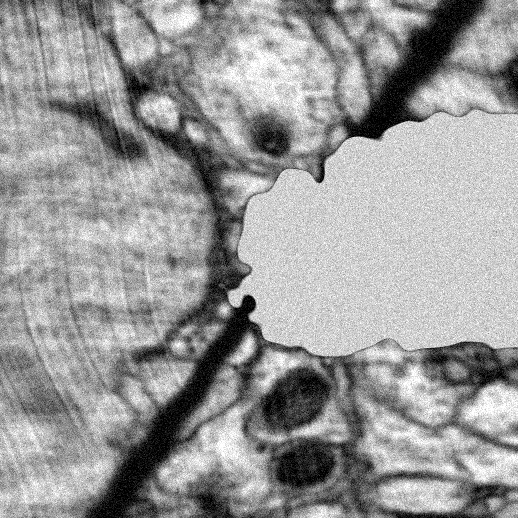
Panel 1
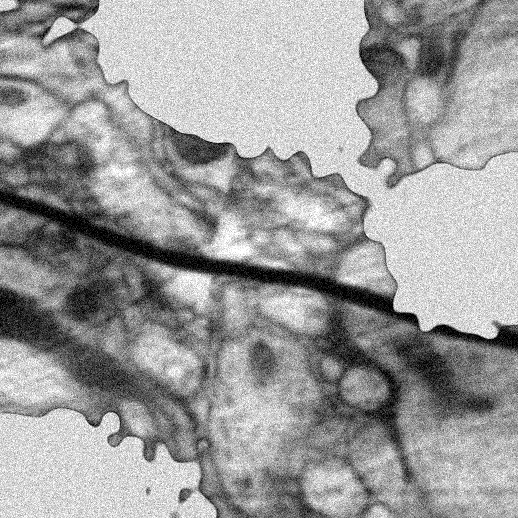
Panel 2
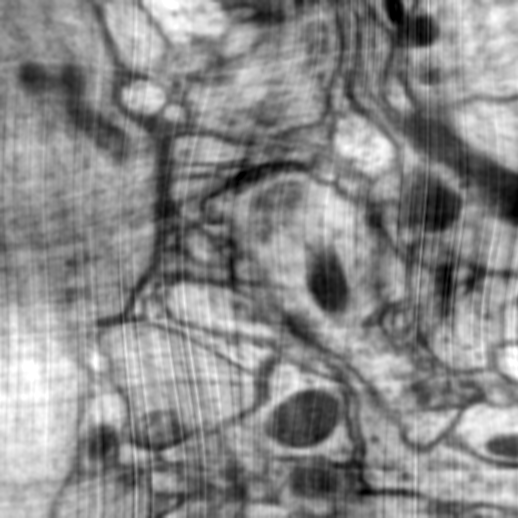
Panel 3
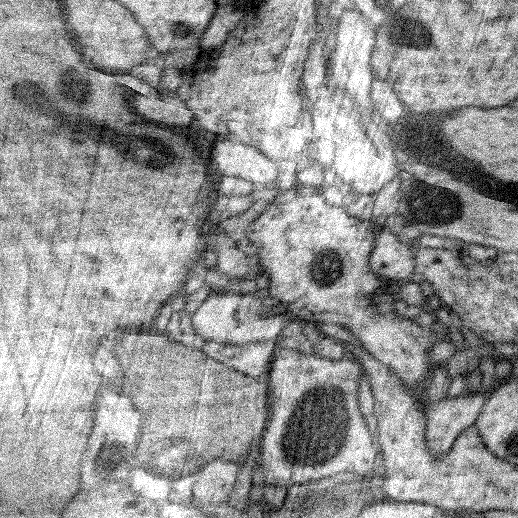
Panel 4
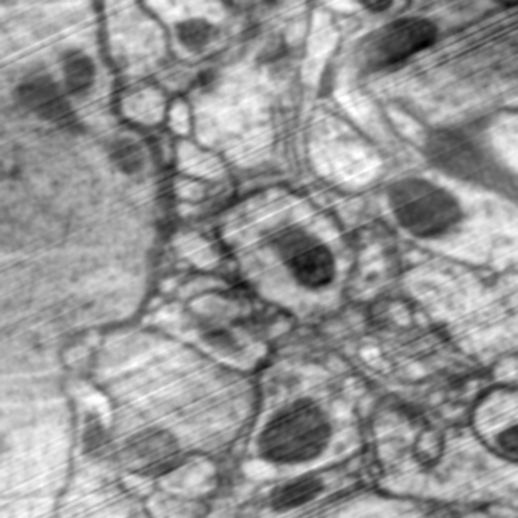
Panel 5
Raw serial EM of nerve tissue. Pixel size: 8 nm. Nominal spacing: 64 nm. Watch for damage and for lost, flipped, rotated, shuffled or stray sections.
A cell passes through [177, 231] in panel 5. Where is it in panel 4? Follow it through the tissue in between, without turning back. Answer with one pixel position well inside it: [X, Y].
[230, 258]

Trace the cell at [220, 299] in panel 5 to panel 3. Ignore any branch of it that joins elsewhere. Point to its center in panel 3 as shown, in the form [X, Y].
[223, 310]

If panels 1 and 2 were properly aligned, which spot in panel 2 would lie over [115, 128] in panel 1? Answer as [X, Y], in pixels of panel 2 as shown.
[423, 374]

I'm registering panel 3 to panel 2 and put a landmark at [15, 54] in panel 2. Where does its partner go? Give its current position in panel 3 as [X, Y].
[504, 485]

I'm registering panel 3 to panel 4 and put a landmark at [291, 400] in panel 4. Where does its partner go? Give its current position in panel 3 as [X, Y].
[283, 396]

